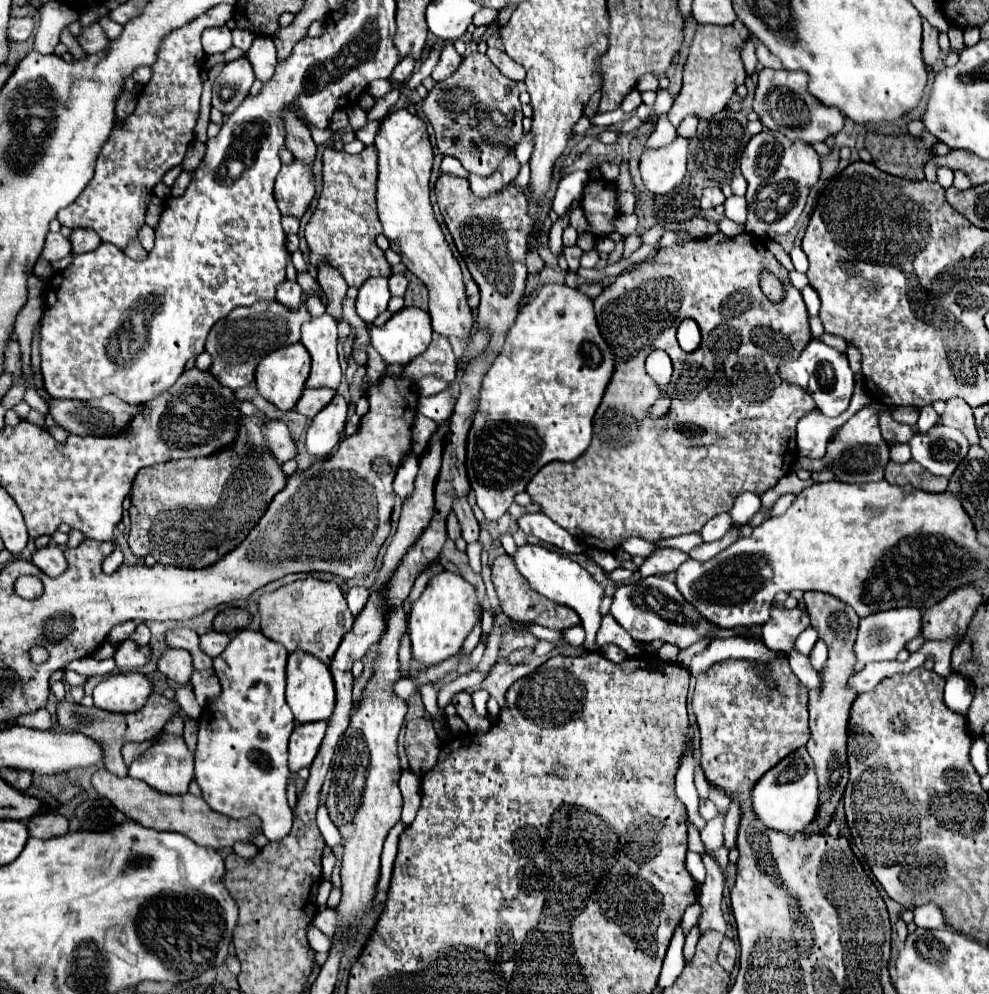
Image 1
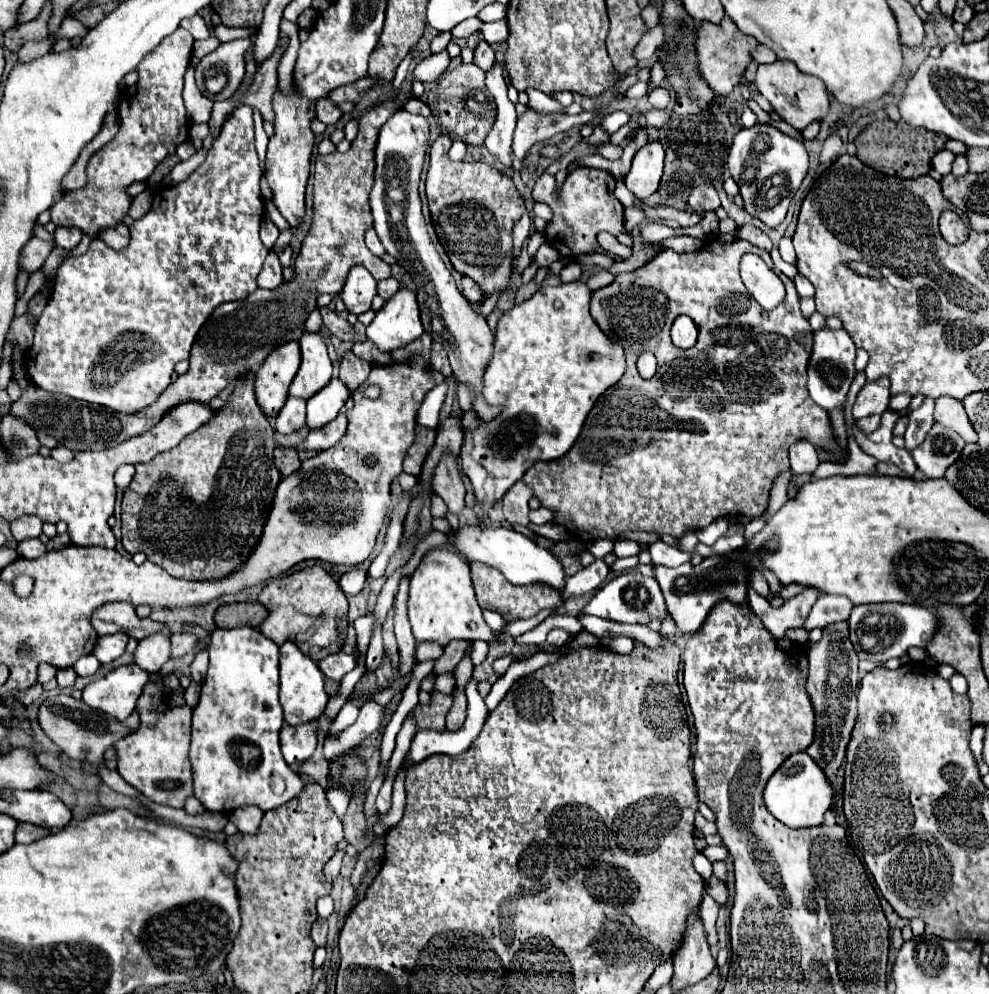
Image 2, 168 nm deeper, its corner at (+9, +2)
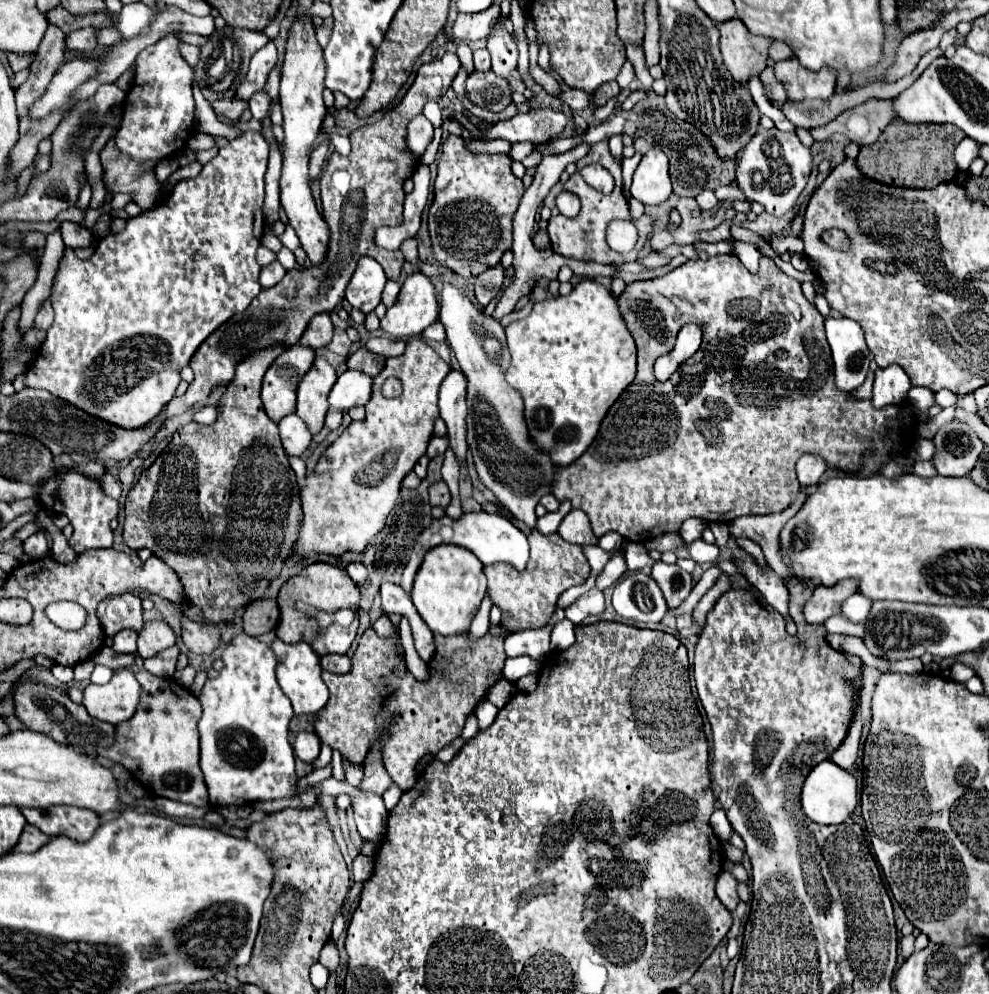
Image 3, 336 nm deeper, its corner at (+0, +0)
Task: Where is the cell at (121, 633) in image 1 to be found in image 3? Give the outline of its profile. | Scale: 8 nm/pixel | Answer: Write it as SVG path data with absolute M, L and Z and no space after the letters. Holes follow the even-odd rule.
M131 592L109 596L99 604L97 616L103 622L103 630L107 636L115 636L123 628L133 628L139 632L143 626L141 598Z

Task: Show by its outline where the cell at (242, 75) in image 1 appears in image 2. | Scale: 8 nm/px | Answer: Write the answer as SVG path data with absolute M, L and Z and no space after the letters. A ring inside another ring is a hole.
M248 38L226 42L226 44L220 44L212 54L202 58L202 62L196 66L196 84L204 96L208 96L212 102L216 102L216 100L230 98L238 90L242 76L244 76L244 50L248 50L248 46L250 46ZM208 70L224 72L228 78L228 84L224 86L224 90L216 96L208 94L208 90L204 86L204 76Z

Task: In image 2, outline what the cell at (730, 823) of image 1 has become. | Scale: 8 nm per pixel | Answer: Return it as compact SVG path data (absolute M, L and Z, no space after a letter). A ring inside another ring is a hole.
M707 846L704 850L703 854L710 860L710 862L714 863L716 861L722 861L727 858L728 850L725 846Z

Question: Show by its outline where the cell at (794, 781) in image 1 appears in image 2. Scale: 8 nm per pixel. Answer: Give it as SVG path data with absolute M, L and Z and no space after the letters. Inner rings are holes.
M796 752L792 758L786 758L782 766L770 776L762 798L766 810L788 828L810 828L822 824L822 816L832 804L832 786L806 752Z

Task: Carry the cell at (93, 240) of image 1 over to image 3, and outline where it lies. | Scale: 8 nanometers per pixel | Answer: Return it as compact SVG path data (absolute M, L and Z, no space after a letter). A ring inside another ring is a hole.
M63 222L61 234L63 234L65 246L69 246L69 248L87 248L93 242L91 230L87 230L75 222Z

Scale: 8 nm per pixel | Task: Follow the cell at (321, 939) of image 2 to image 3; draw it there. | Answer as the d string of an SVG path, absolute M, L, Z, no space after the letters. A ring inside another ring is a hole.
M327 942L325 948L321 950L321 958L319 962L329 970L329 974L337 968L337 962L339 962L339 954L337 954L337 948L335 948L335 942Z

